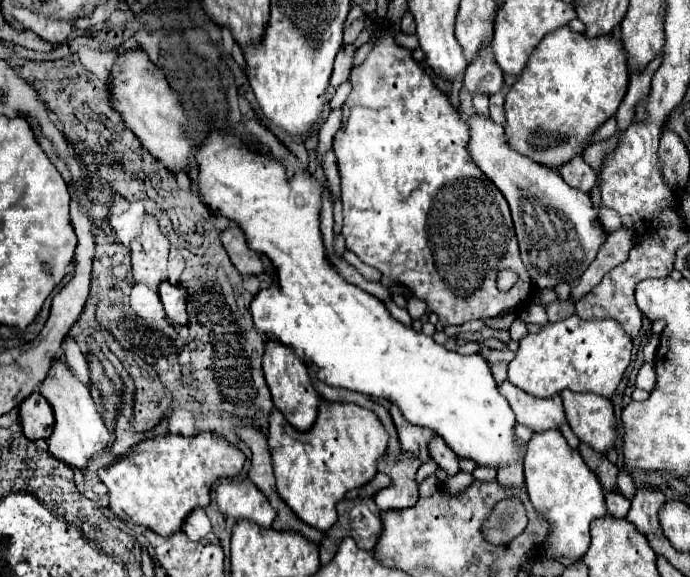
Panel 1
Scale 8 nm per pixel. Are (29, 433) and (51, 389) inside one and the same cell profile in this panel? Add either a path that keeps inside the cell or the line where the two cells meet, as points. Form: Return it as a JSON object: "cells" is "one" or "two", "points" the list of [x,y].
{"cells":"two","points":[[37,390],[48,400],[48,403],[51,405],[55,419],[53,433],[52,435],[50,435],[50,438],[45,442]]}

